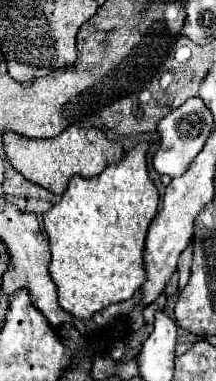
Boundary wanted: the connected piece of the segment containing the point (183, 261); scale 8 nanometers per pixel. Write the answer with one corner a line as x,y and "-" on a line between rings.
192,245
180,255
178,259
178,285
184,287
190,277
190,265
192,265

